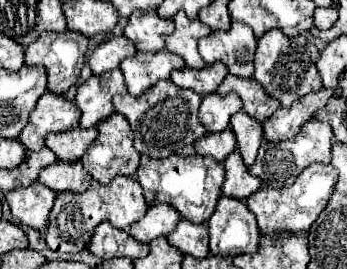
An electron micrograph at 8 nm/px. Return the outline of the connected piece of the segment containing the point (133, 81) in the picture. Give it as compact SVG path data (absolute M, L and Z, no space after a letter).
M165 49L159 53L137 53L135 57L121 61L119 65L119 69L125 75L129 93L137 97L147 89L151 89L157 81L169 79L171 71L183 69L183 67L185 67L185 61Z

